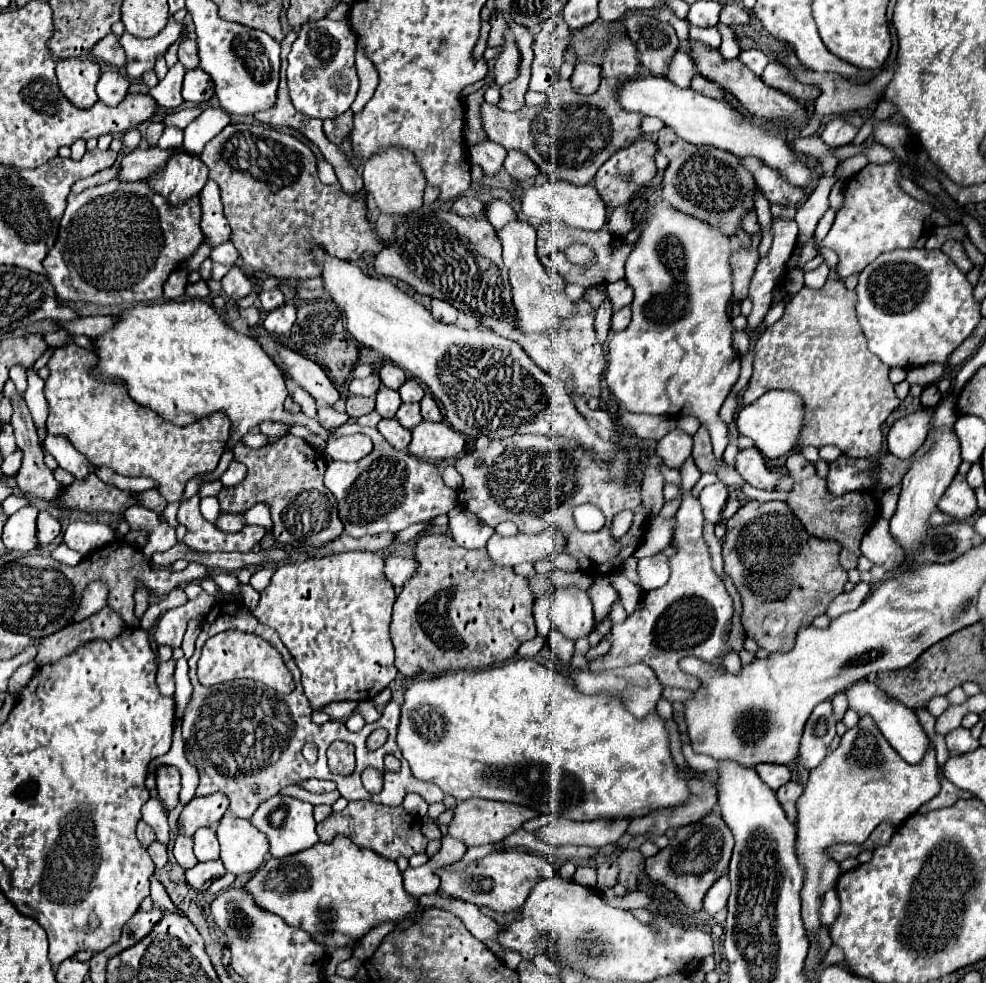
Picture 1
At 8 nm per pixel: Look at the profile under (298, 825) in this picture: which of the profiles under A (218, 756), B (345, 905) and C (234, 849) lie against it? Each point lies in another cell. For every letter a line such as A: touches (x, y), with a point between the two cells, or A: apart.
A: touches (262, 803)
B: touches (294, 853)
C: touches (263, 833)

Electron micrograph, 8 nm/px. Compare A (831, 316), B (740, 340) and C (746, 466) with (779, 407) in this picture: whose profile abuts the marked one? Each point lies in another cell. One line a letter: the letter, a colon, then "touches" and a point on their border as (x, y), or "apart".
A: touches (797, 395)
B: apart
C: touches (759, 451)

